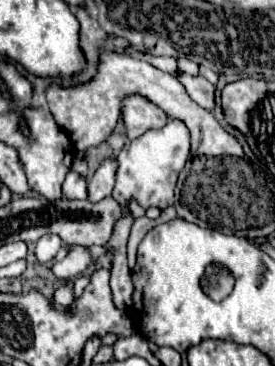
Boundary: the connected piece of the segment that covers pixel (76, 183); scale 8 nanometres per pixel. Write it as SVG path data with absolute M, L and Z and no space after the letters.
M70 171L66 175L66 181L62 185L62 199L86 199L88 197L88 191L86 191L86 181L76 173L76 171Z

